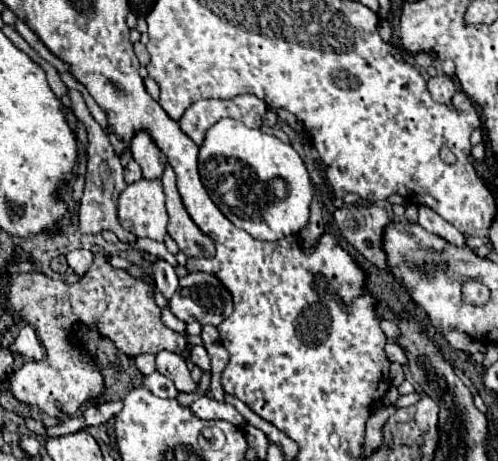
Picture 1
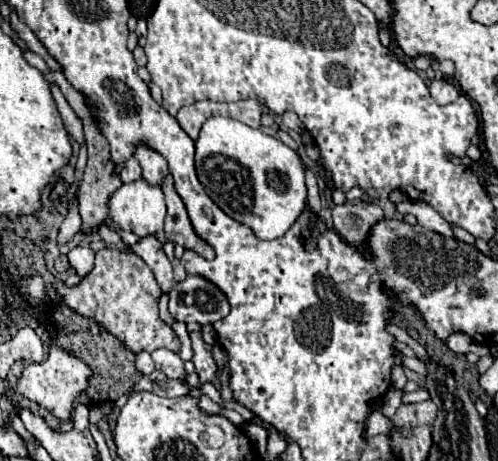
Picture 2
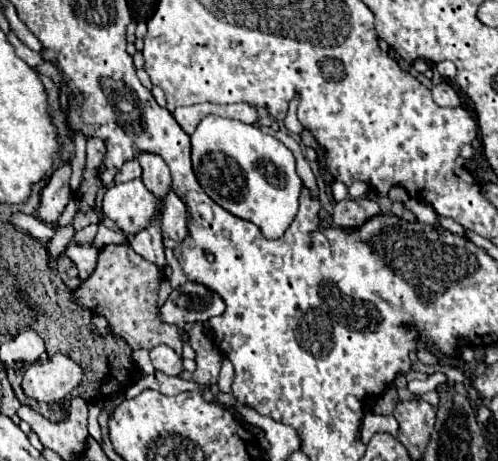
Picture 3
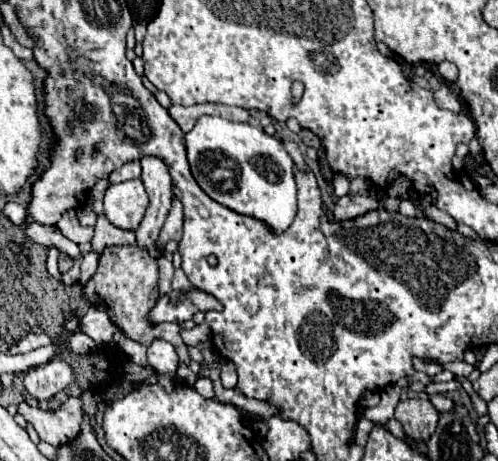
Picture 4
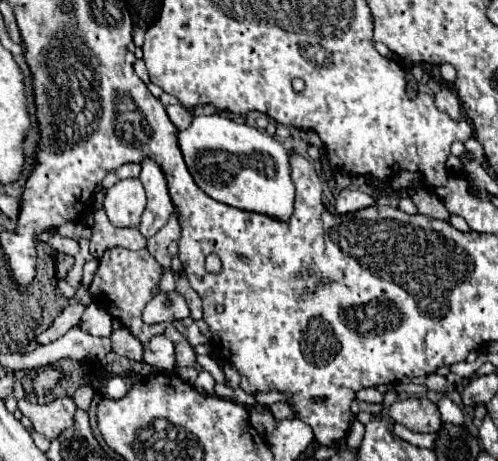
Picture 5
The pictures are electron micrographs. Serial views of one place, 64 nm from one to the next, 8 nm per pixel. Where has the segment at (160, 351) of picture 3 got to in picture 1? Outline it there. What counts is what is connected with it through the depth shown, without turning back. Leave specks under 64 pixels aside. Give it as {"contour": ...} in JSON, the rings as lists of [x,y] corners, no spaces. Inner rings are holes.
{"contour":[[[158,352],[156,354],[156,370],[160,374],[164,374],[166,378],[170,378],[176,386],[178,392],[196,392],[198,390],[198,384],[192,380],[190,376],[190,370],[186,366],[186,360],[180,356],[180,354],[174,354],[174,352]]]}

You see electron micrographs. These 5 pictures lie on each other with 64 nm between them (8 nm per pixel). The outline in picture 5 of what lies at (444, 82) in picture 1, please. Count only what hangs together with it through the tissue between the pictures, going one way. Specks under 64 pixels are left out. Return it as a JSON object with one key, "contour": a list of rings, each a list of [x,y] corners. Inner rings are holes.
{"contour":[[[442,88],[438,94],[436,94],[436,106],[446,112],[452,120],[462,120],[464,114],[462,114],[462,108],[460,108],[460,100],[458,96],[450,90],[450,88]]]}

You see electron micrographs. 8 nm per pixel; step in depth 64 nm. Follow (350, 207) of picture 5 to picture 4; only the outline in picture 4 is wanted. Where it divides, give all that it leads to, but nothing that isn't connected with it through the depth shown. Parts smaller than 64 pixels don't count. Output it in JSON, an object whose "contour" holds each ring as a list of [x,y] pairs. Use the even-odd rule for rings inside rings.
{"contour":[[[344,196],[336,202],[336,208],[334,208],[334,218],[336,222],[344,222],[344,220],[352,220],[352,218],[358,218],[358,216],[364,216],[366,212],[372,212],[378,208],[378,200],[376,198],[370,198],[370,196]]]}

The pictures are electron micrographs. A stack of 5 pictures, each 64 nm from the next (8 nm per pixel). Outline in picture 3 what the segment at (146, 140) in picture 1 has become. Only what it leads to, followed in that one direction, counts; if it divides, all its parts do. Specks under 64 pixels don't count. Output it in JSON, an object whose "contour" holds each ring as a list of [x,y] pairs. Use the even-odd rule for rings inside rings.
{"contour":[[[140,152],[138,162],[142,166],[142,182],[146,184],[146,188],[150,192],[154,192],[156,196],[164,198],[172,184],[170,170],[168,170],[166,162],[160,156],[150,154],[150,152]]]}

